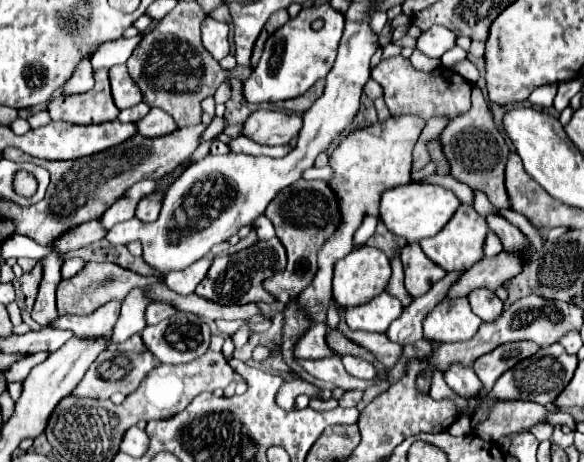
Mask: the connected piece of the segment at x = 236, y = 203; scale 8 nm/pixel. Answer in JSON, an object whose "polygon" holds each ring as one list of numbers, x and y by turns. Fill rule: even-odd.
{"polygon":[[368,16,364,22,346,22,344,28,344,36,340,40,340,48,338,48,338,56,334,62,334,68,330,70,330,74,326,76,326,88,322,98,318,98,314,102,314,106,304,114,304,128,298,134,296,140,296,148,292,148,290,154,286,154,284,158,264,158,264,156,246,156,246,154,226,154,226,156,212,156,208,154,206,158,198,160,196,164,192,164,190,168,184,170,184,174,170,186,170,190,166,192,166,198,162,202,162,210,160,210,160,218,156,222,140,222,138,218,132,218,125,222,118,223,118,226,110,228,106,239,113,245,127,245,131,240,140,240,144,246,144,261,148,262,154,268,162,270,162,276,172,272,172,270,182,270,188,268,192,262,204,258,210,248,214,244,226,242,230,236,238,234,238,230,242,226,248,226,254,222,254,218,262,216,266,206,274,200,274,196,284,190,286,186,290,186,292,182,298,182,302,178,302,174,314,166,314,160,320,152,326,152,330,148,330,144,344,134,344,130,354,122,358,106,360,106,360,96,362,96,362,88,370,78,370,58,374,56,374,48,376,48,378,36,370,30,368,24]]}

